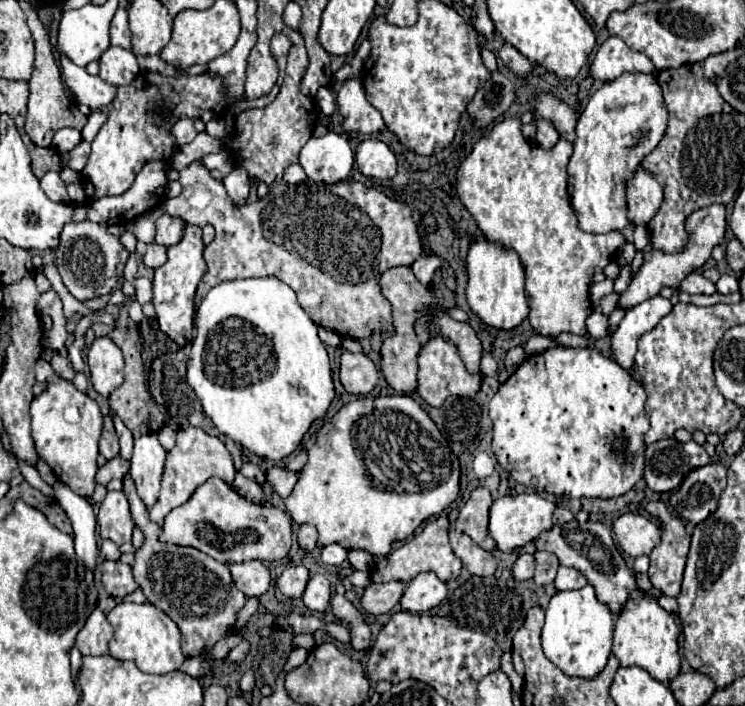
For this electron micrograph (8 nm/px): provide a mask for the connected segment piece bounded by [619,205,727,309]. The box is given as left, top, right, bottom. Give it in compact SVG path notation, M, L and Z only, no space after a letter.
M709 205L709 207L701 207L697 211L693 211L689 217L687 217L687 233L689 233L689 243L687 247L681 251L681 253L675 253L675 255L669 255L669 253L663 253L663 251L649 251L645 255L645 263L643 267L639 269L639 273L635 275L635 279L631 281L629 289L625 293L621 293L621 301L619 301L619 307L625 307L625 309L631 309L639 303L643 303L645 299L649 297L655 297L663 287L667 285L673 285L677 287L681 283L681 279L685 279L693 269L699 269L709 257L711 257L711 249L715 245L721 245L723 243L723 237L725 237L725 215L727 215L727 209L725 205Z

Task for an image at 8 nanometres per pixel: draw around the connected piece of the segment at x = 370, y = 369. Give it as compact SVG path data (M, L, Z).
M341 353L341 385L351 395L367 395L379 381L379 371L363 353Z

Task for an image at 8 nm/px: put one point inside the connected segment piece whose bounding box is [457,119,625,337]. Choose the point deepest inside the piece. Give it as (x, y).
(517, 192)

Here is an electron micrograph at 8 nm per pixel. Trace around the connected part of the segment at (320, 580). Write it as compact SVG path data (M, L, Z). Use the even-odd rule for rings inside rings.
M317 573L317 575L313 575L313 577L307 581L307 589L305 589L305 593L303 593L303 603L305 603L311 611L325 613L327 607L329 607L329 595L331 595L329 579L327 579L323 573Z

